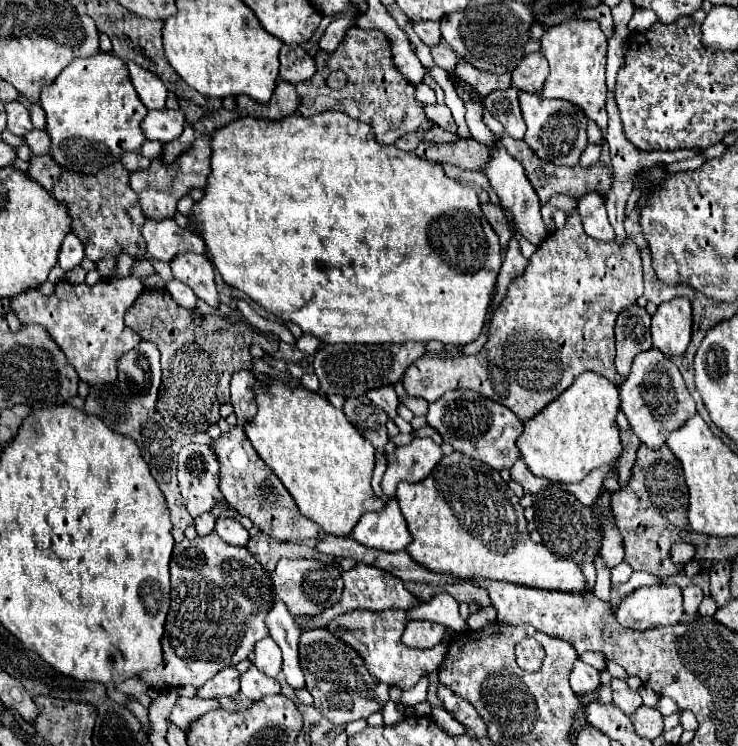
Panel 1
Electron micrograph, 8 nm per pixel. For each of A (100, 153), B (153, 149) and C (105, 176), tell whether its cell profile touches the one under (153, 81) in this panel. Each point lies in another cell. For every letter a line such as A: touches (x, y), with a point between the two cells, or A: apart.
A: touches (135, 88)
B: apart
C: apart

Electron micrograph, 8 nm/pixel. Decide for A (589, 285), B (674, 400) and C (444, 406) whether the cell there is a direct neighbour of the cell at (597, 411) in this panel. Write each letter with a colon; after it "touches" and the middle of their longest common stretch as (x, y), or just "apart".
A: touches (569, 386)
B: touches (620, 397)
C: touches (517, 441)

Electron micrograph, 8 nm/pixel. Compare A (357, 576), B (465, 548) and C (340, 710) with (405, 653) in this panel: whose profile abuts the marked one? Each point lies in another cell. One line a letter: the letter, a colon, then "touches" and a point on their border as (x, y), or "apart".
A: touches (369, 610)
B: apart
C: touches (359, 654)

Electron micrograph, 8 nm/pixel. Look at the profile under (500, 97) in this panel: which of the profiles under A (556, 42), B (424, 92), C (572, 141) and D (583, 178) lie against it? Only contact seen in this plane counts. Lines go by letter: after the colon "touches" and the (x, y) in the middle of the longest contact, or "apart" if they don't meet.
A: apart
B: apart
C: touches (521, 115)
D: touches (513, 138)

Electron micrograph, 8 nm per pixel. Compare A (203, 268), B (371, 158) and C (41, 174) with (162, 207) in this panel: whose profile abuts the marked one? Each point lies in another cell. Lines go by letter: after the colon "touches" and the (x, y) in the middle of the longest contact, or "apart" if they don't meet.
A: apart
B: touches (209, 162)
C: apart

